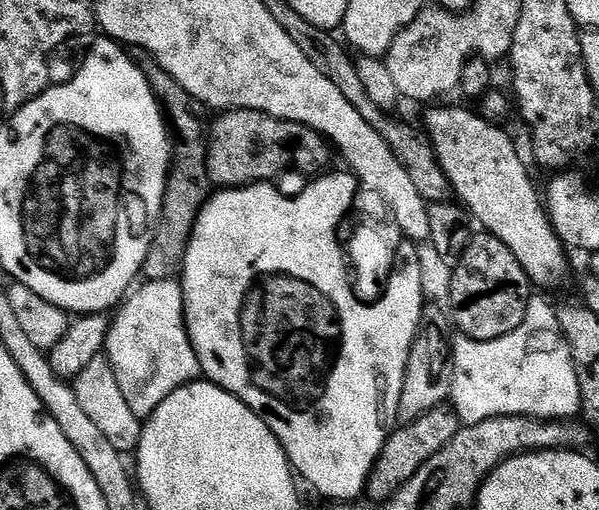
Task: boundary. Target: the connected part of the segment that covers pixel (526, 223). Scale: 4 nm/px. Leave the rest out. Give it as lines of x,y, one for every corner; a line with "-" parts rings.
440,106
426,109
429,111
425,114
423,130
428,134
435,156
447,176
450,191
456,197
457,194
461,197
460,205
472,215
482,231
503,240
503,244
507,244
507,248
515,252
515,260
523,264
523,272
527,272
529,281
534,287
555,289
569,274
569,258
565,255
567,247
553,230
553,223
549,221
542,195
533,187
533,182
529,179
529,170
525,167
516,144
509,139
507,131
501,130
505,128
489,122
480,113
472,114
461,106

